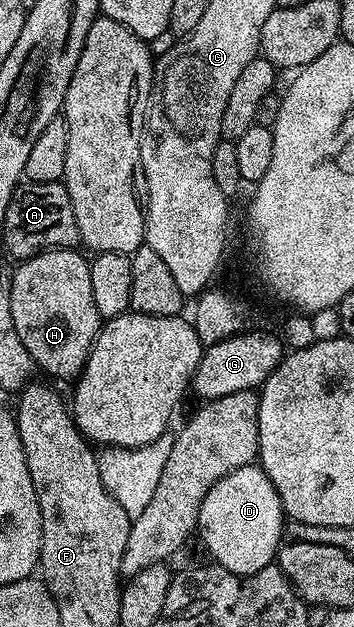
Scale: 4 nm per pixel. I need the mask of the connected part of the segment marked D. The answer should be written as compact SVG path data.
M255 463L242 466L223 476L206 494L200 507L198 536L204 539L208 552L219 567L230 570L239 576L253 576L258 570L269 567L276 559L276 550L280 547L280 538L286 527L286 513L280 504L278 490L270 482L264 469Z

